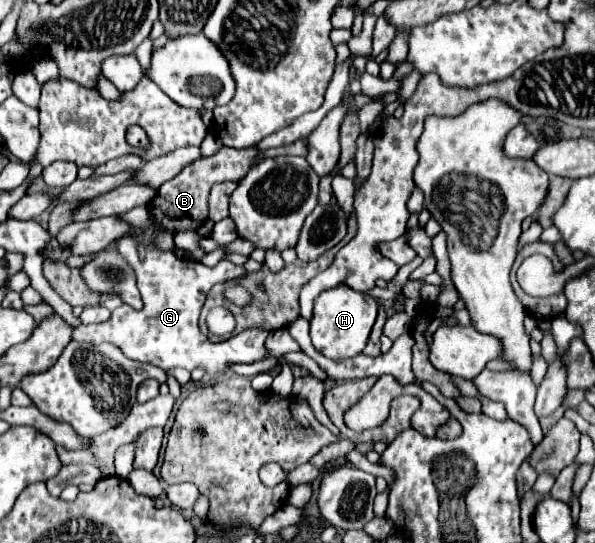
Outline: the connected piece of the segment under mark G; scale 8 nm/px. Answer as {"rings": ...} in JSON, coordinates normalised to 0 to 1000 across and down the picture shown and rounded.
{"rings":[[[205,435],[190,448],[197,460],[205,464],[213,484],[225,494],[242,567],[225,571],[222,564],[205,560],[188,575],[185,589],[171,597],[148,597],[148,600],[134,597],[131,604],[124,604],[124,622],[131,630],[138,626],[148,634],[188,630],[218,663],[259,670],[272,681],[313,678],[323,685],[326,678],[339,678],[350,689],[376,685],[390,670],[407,670],[407,667],[417,670],[454,659],[454,648],[447,645],[447,622],[450,622],[447,608],[413,608],[380,630],[360,634],[333,604],[333,586],[346,541],[360,523],[407,508],[410,501],[407,490],[397,490],[390,483],[370,483],[360,494],[350,494],[339,483],[319,475],[296,475],[282,460],[249,460],[242,479],[235,479],[229,449],[218,435]]]}

